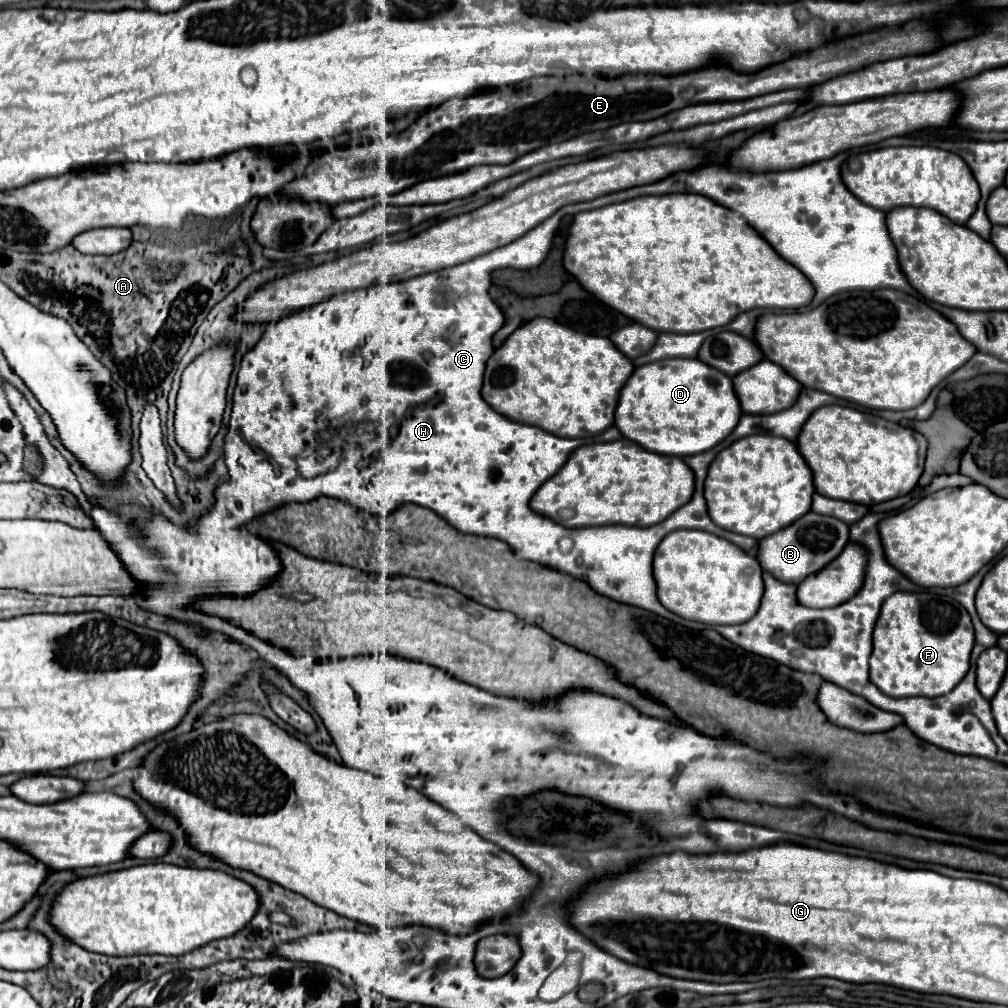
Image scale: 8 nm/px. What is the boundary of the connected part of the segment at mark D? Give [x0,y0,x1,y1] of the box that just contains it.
[615,358,741,456]

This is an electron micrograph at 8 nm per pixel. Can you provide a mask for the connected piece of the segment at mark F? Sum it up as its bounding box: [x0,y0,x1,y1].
[871,592,973,698]

